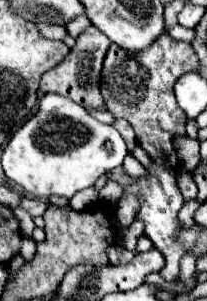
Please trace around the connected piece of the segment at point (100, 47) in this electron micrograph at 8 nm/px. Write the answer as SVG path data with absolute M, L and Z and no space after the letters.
M89 26L83 34L79 34L75 48L69 52L67 60L63 60L57 68L53 68L51 72L45 72L41 78L41 94L59 94L65 98L75 100L79 106L83 108L95 108L95 110L107 110L101 90L99 90L99 82L101 82L101 66L103 66L103 58L107 54L111 46L111 40L99 32L95 26Z

